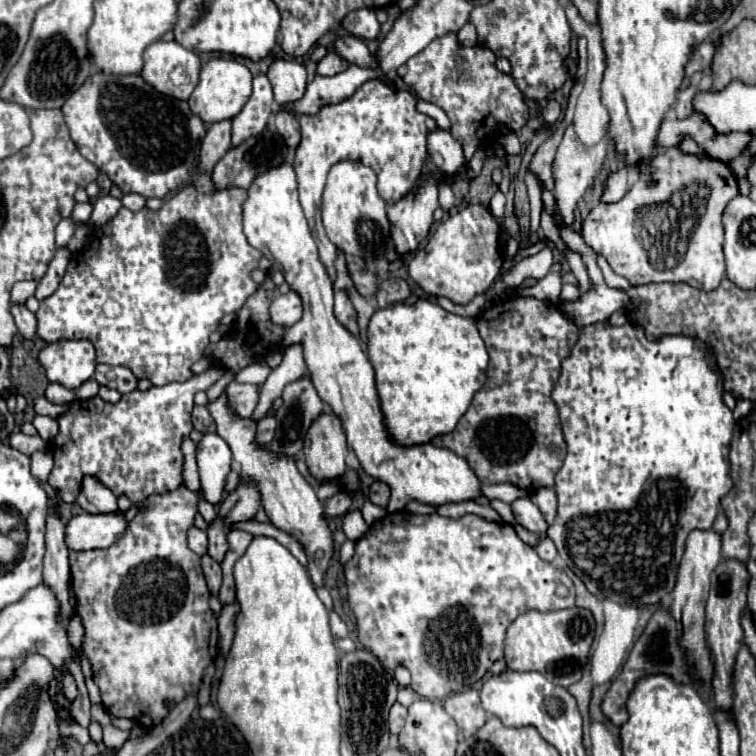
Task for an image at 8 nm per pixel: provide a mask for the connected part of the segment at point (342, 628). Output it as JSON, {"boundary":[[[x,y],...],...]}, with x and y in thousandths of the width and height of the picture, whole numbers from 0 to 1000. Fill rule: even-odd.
{"boundary":[[[440,806],[435,808],[435,821],[438,821],[438,837],[443,843],[459,843],[459,827],[451,821],[451,816]]]}

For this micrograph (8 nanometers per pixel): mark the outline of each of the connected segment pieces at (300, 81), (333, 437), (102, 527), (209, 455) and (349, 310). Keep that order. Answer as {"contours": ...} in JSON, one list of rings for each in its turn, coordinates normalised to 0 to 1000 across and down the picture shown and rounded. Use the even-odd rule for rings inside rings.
{"contours":[[[[366,78],[358,83],[353,102],[361,112],[364,134],[369,139],[390,136],[403,126],[406,115],[406,94],[398,83],[388,78]]],[[[425,546],[409,565],[401,589],[403,610],[414,631],[443,634],[456,626],[456,570],[440,546]]],[[[155,676],[152,681],[104,679],[86,697],[86,718],[94,729],[139,726],[165,705],[165,697],[168,692],[160,676]]],[[[271,573],[261,589],[266,649],[271,663],[287,668],[295,660],[300,628],[306,623],[306,594],[287,573]]],[[[443,385],[443,419],[446,425],[462,435],[470,446],[475,443],[475,430],[472,430],[472,411],[462,396],[462,390],[456,390],[456,385]]]]}

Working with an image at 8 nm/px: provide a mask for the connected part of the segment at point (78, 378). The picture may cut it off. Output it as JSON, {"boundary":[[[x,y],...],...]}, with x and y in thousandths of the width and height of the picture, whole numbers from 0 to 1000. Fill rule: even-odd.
{"boundary":[[[104,448],[104,451],[75,451],[65,454],[52,464],[52,480],[60,485],[60,496],[65,504],[81,507],[89,515],[102,515],[107,512],[115,501],[123,499],[126,493],[126,462],[118,451]]]}

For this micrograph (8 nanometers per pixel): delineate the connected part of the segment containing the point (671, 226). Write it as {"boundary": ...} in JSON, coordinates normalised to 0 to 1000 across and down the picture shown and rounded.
{"boundary":[[[896,194],[872,197],[821,266],[792,269],[776,284],[769,313],[835,377],[893,372],[943,385],[959,364],[954,282],[975,255],[975,237],[962,216],[903,205]]]}

